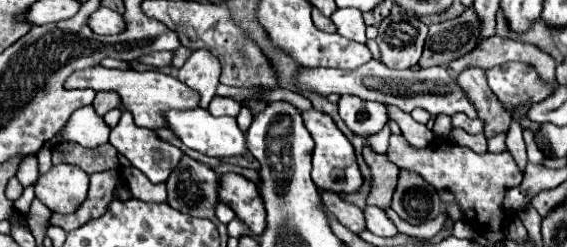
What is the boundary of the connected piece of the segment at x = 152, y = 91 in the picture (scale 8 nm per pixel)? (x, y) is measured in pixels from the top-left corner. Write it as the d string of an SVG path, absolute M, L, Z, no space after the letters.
M95 65L95 67L85 67L81 71L71 73L67 77L67 81L65 81L65 87L67 89L89 87L93 91L115 91L119 95L119 99L121 99L121 109L125 109L125 111L129 111L133 115L137 127L147 127L147 129L165 127L161 113L171 111L171 109L179 109L179 111L195 109L197 103L199 103L199 93L191 91L177 77L165 75L161 71L137 73L137 71L131 71L131 69L121 71L121 69L105 69L101 65Z

